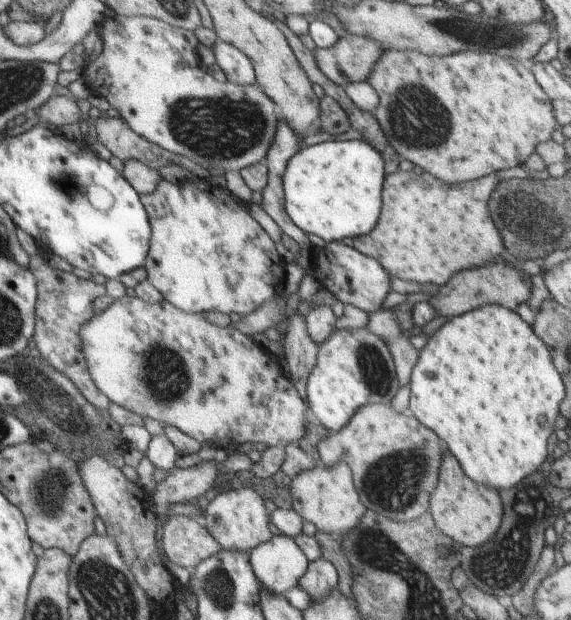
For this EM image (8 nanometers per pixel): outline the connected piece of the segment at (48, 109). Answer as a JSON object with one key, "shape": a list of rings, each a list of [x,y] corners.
{"shape":[[[54,94],[40,108],[34,110],[40,118],[41,125],[54,124],[57,127],[66,124],[78,123],[81,111],[74,99],[60,94]]]}

